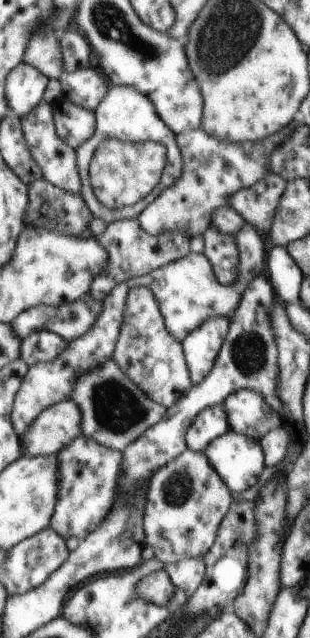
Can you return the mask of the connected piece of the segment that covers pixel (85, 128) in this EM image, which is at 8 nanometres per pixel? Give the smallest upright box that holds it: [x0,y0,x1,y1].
[51,97,96,150]

